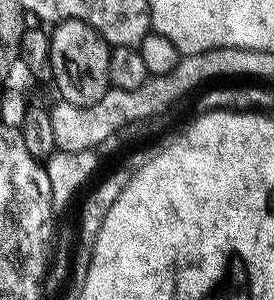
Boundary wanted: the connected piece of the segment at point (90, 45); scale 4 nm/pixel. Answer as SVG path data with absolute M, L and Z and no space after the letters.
M66 18L64 22L54 23L50 31L51 36L51 78L55 86L59 89L58 97L69 104L78 106L92 106L105 96L107 91L112 89L109 80L109 60L111 59L112 47L107 45L107 41L95 31L89 24L85 24L79 18Z

